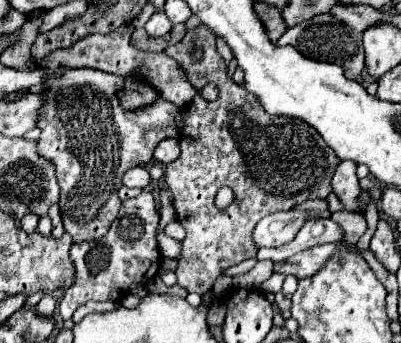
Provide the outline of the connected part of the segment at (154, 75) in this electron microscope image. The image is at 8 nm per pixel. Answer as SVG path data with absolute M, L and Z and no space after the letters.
M128 24L128 29L119 27L119 29L115 29L115 33L109 33L107 37L99 37L99 35L85 37L83 41L79 41L79 45L73 45L71 49L59 49L57 53L51 53L51 57L47 57L47 61L37 61L37 65L49 67L49 69L57 69L59 65L65 65L69 69L93 67L93 69L117 73L121 77L127 77L129 73L141 73L147 81L151 81L155 85L155 89L159 89L159 93L163 93L163 99L167 99L179 107L185 107L187 103L191 103L195 97L195 89L189 83L183 69L179 67L179 63L173 57L169 57L167 53L145 53L145 51L133 49L130 41L133 31L133 25Z

